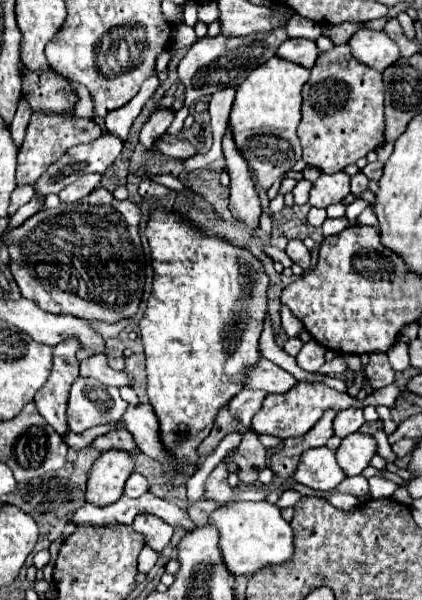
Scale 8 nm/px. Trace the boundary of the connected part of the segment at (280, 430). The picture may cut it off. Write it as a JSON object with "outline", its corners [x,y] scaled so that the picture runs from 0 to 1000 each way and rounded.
{"outline":[[[706,637],[692,650],[682,650],[673,657],[635,657],[621,680],[597,697],[597,713],[602,713],[602,720],[640,723],[640,727],[654,727],[664,733],[673,733],[682,727],[720,727],[768,693],[768,687],[782,683],[782,680],[791,680],[791,687],[806,687],[815,680],[863,680],[863,677],[896,677],[896,673],[910,673],[910,677],[929,680],[938,673],[943,657],[948,657],[948,643],[938,637],[929,637],[910,650],[905,647],[886,650],[863,667],[834,663],[834,660],[825,660],[815,653],[801,653],[801,650],[787,650],[787,647],[768,643],[768,640]]]}

